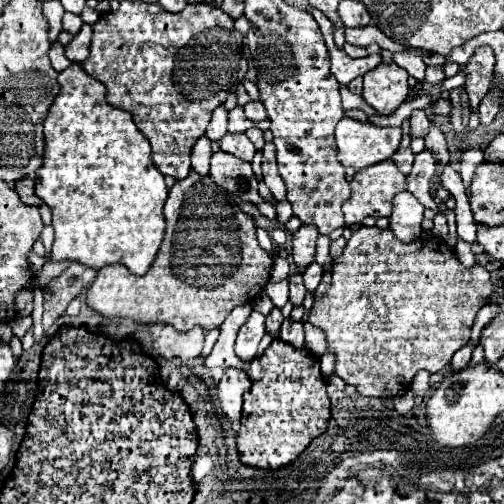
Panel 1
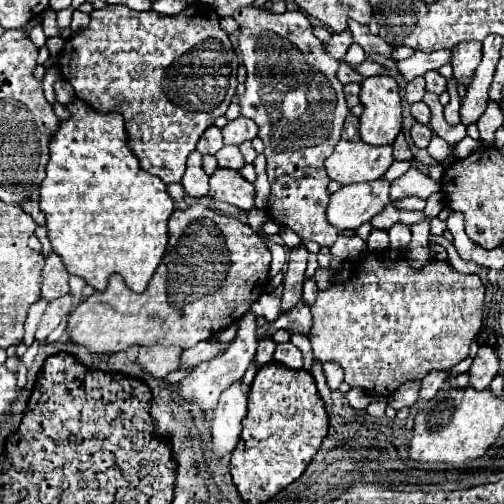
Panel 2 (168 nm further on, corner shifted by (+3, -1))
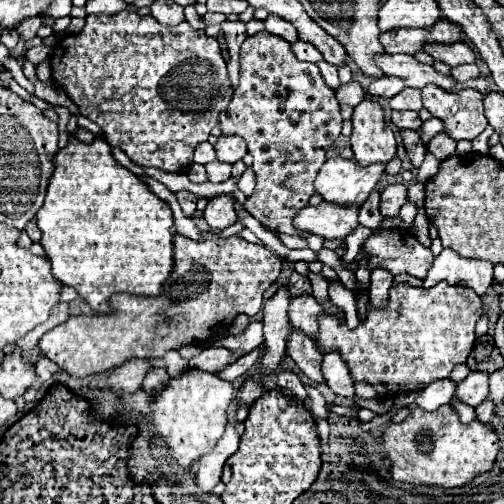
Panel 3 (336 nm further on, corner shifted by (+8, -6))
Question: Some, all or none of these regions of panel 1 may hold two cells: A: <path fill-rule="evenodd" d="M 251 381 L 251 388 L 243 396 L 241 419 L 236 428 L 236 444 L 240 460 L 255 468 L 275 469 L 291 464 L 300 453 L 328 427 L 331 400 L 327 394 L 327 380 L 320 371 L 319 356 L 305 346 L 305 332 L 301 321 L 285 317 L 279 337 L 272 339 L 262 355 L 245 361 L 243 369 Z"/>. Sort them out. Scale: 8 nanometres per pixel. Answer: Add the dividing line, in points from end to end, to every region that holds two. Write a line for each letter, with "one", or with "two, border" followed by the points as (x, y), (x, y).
A: two, border (279, 336), (281, 340), (287, 341), (297, 348), (304, 345)

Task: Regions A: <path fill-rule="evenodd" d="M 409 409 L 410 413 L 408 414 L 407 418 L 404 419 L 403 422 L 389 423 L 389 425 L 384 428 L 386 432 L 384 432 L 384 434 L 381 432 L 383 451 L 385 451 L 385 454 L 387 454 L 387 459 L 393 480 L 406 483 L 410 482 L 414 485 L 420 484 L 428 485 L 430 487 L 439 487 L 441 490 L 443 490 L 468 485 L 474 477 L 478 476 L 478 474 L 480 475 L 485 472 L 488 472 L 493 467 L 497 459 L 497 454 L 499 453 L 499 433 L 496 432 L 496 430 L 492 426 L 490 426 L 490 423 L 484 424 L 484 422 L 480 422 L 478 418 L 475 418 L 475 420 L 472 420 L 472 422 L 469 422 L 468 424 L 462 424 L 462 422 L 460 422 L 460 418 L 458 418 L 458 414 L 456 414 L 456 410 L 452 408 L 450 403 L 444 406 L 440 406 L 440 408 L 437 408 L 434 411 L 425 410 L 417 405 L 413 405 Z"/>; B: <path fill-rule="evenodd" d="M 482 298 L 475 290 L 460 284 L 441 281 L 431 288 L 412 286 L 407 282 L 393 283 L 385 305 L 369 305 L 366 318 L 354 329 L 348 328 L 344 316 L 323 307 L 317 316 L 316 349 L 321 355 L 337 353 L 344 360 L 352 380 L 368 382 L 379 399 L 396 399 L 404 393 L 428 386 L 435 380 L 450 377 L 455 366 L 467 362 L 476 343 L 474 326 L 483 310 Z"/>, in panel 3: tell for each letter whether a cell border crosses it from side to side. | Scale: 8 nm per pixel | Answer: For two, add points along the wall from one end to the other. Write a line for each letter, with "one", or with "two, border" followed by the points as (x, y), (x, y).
A: one
B: one

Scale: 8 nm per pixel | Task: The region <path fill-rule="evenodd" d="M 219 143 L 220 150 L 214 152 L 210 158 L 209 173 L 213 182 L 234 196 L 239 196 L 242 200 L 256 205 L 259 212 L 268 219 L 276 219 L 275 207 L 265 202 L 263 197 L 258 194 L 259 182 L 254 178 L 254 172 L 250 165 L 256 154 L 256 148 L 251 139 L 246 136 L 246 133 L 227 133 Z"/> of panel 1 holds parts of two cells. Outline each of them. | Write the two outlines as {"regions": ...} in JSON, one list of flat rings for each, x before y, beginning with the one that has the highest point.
{"regions":[[[227,133,219,143,223,152,234,154,241,161,250,163,256,154,256,148,246,133]],[[220,149,214,152,210,158,209,173,213,182,216,182,216,185,220,186,221,189,232,193,234,196,239,196,239,198,246,202,251,202,256,205,259,208,259,212,261,212,263,216,267,216,268,219,274,220,277,218,275,207,265,202,263,197,259,196,259,182,254,178,254,172,249,162,241,161,240,158,234,156,234,154,225,153]]]}

